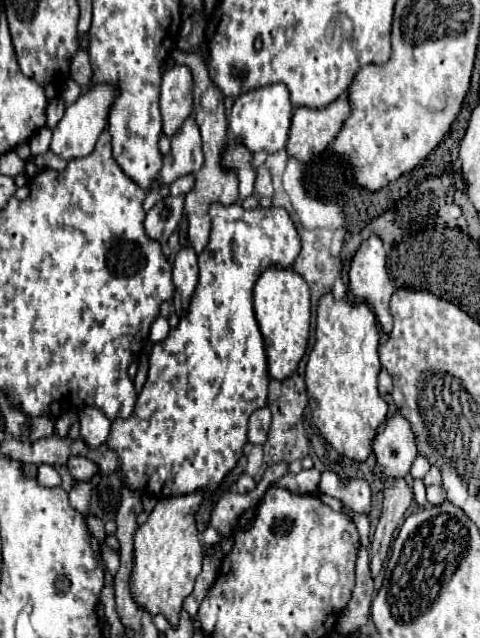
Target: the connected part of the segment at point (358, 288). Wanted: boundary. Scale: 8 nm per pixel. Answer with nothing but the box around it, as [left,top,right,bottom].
[349,235,395,333]

